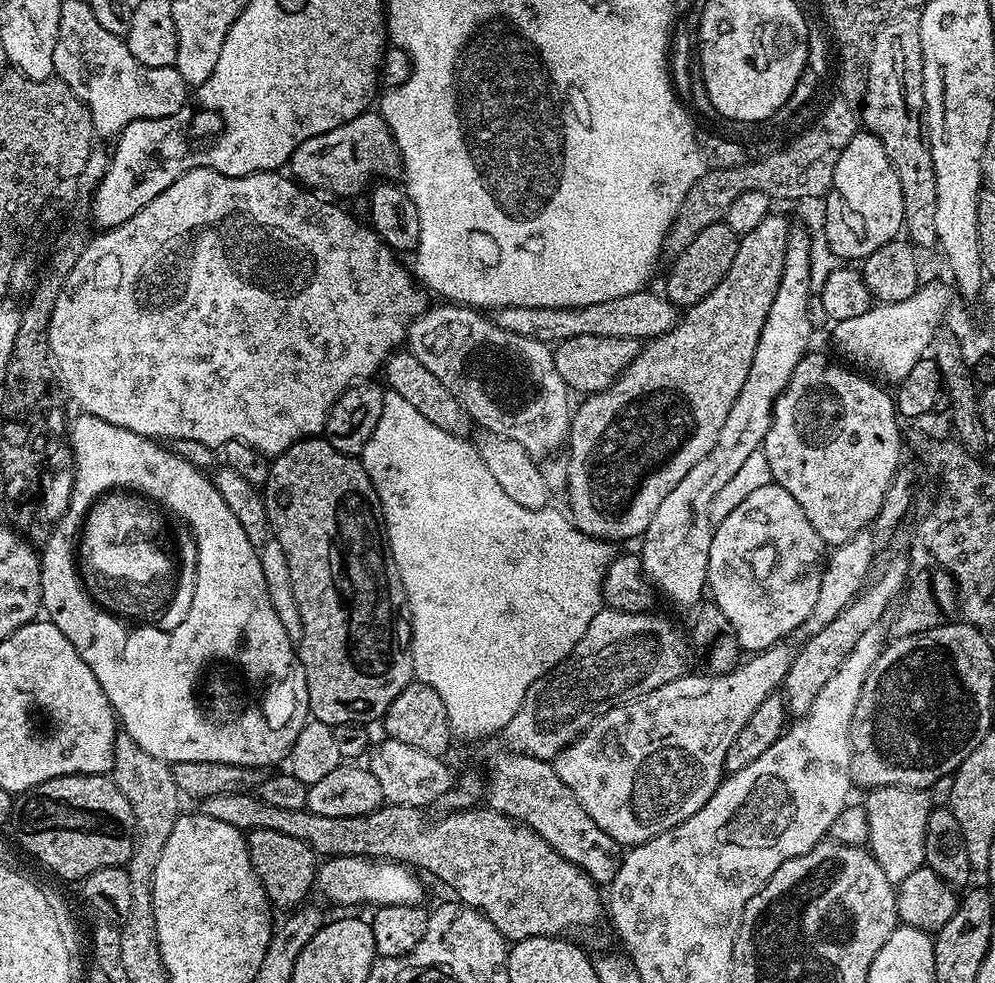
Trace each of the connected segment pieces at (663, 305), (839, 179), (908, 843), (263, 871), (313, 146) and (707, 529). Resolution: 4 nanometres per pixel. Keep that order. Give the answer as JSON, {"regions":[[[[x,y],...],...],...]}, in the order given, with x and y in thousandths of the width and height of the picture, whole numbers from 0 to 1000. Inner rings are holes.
{"regions":[[[[644,295],[637,299],[629,299],[625,303],[613,303],[613,307],[601,307],[597,311],[585,313],[513,311],[497,314],[492,323],[505,336],[513,336],[513,340],[521,340],[525,344],[537,344],[552,352],[558,352],[564,350],[566,346],[582,342],[637,344],[650,348],[659,342],[669,340],[679,331],[681,325],[681,314],[679,310],[671,306],[670,300],[655,296]]],[[[865,132],[850,153],[846,153],[846,161],[842,161],[842,169],[838,169],[838,185],[836,194],[832,196],[828,208],[828,232],[826,239],[832,244],[834,254],[842,258],[845,266],[864,267],[869,260],[878,258],[882,250],[902,243],[909,231],[909,207],[907,205],[907,185],[903,185],[903,177],[886,149],[886,144],[877,134]]],[[[877,802],[867,811],[870,832],[874,836],[874,852],[871,862],[876,872],[886,881],[886,889],[897,900],[905,899],[907,893],[919,889],[919,885],[930,882],[932,833],[935,832],[937,811],[924,802]]],[[[257,842],[248,847],[247,854],[255,889],[259,889],[267,905],[269,919],[284,926],[303,923],[311,915],[310,906],[315,906],[318,897],[320,872],[314,863],[308,861],[308,857],[299,857],[299,852],[291,852],[291,848],[283,848],[279,844]]],[[[378,112],[366,114],[328,136],[320,136],[304,144],[304,149],[295,153],[292,171],[292,178],[303,188],[335,200],[358,199],[362,194],[365,196],[379,181],[398,181],[404,175],[398,141],[385,118]]],[[[797,231],[792,238],[792,249],[790,250],[790,264],[786,267],[786,287],[782,287],[782,299],[778,299],[778,308],[774,311],[774,319],[770,319],[770,328],[766,332],[766,340],[762,344],[762,356],[758,356],[758,368],[754,368],[754,380],[750,380],[750,390],[746,392],[746,398],[742,405],[738,405],[738,413],[734,413],[734,422],[726,432],[722,442],[722,450],[718,450],[718,458],[669,503],[669,508],[661,515],[657,527],[653,527],[653,535],[649,535],[645,548],[642,550],[641,565],[647,585],[658,601],[676,610],[679,614],[692,614],[698,616],[704,613],[710,602],[712,592],[712,573],[714,572],[714,551],[718,534],[716,531],[716,512],[718,503],[742,482],[743,476],[750,471],[750,466],[758,462],[758,458],[766,455],[770,442],[776,432],[776,418],[782,404],[788,400],[794,385],[798,380],[798,372],[806,368],[806,364],[812,361],[818,340],[818,333],[814,328],[812,308],[818,302],[814,295],[814,250],[816,244],[808,232]]]]}

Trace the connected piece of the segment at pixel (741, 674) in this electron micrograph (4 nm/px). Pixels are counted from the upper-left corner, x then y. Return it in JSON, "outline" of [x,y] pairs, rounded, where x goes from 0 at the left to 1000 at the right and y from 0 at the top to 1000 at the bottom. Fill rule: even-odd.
{"outline":[[[785,653],[768,663],[759,664],[753,670],[756,671],[753,675],[752,672],[745,674],[744,679],[738,681],[734,686],[682,688],[677,694],[669,694],[669,698],[661,698],[661,702],[657,702],[641,712],[635,712],[632,716],[622,716],[620,720],[613,721],[612,724],[600,730],[578,755],[566,761],[559,769],[557,780],[561,791],[565,791],[565,796],[569,796],[569,800],[573,800],[577,812],[581,812],[581,816],[585,816],[589,828],[593,828],[593,832],[597,832],[597,836],[601,836],[601,840],[605,840],[605,844],[609,844],[609,848],[613,848],[613,852],[617,852],[624,861],[647,859],[653,852],[689,836],[689,832],[693,832],[693,828],[702,828],[702,824],[706,824],[706,820],[710,820],[710,816],[714,816],[718,804],[722,804],[725,793],[730,788],[728,783],[730,763],[734,763],[734,755],[738,755],[738,751],[742,751],[742,743],[746,743],[746,739],[750,739],[750,734],[754,734],[754,726],[758,726],[758,722],[762,722],[762,718],[766,718],[766,714],[770,714],[770,710],[777,707],[787,697],[798,666],[797,660],[792,660],[790,656],[791,654]]]}

